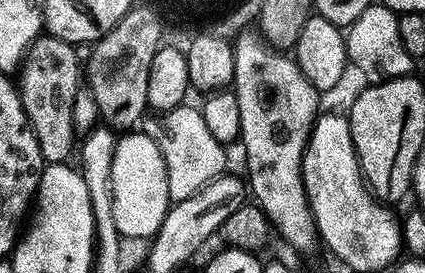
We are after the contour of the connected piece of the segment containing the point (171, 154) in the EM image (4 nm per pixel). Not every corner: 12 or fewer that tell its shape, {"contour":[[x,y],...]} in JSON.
{"contour":[[201,109],[151,117],[171,203],[227,173],[227,147]]}

